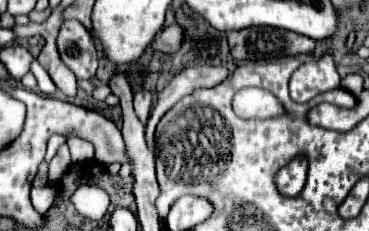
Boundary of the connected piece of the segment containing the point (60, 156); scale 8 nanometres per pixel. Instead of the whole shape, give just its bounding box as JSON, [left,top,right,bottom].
[48,144,71,184]

